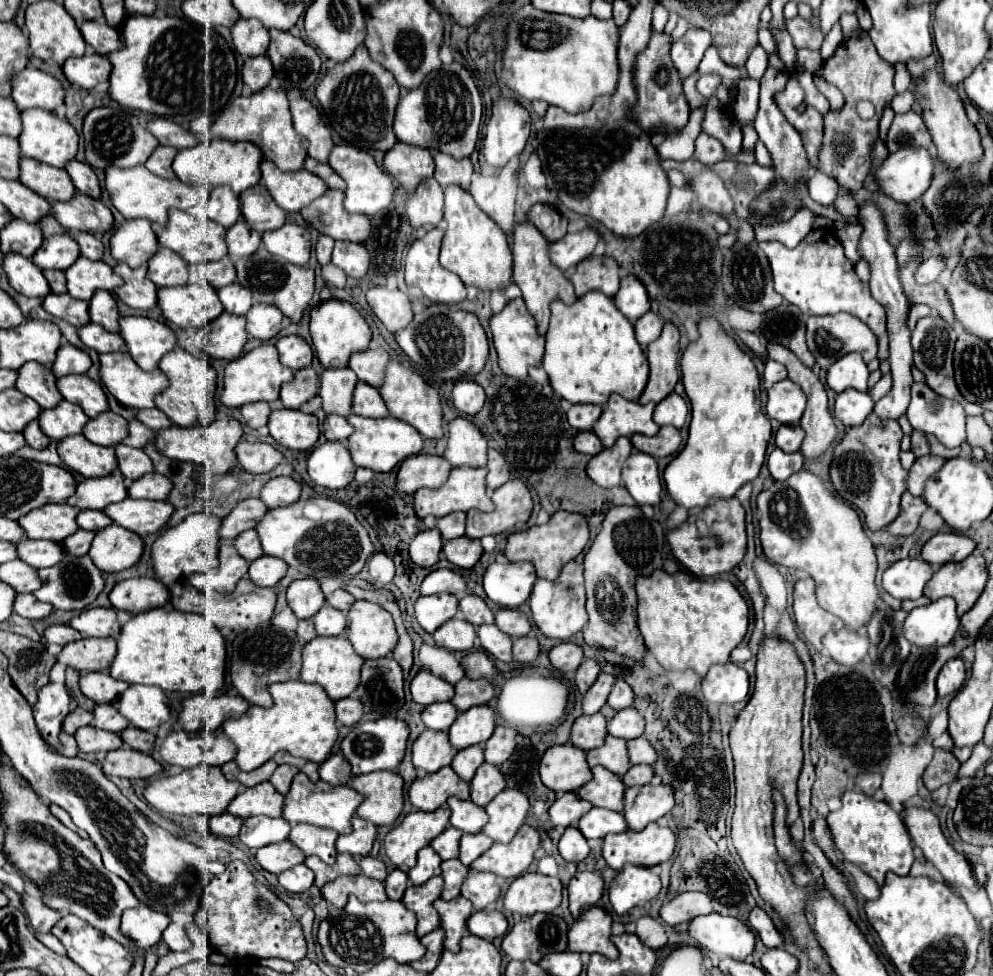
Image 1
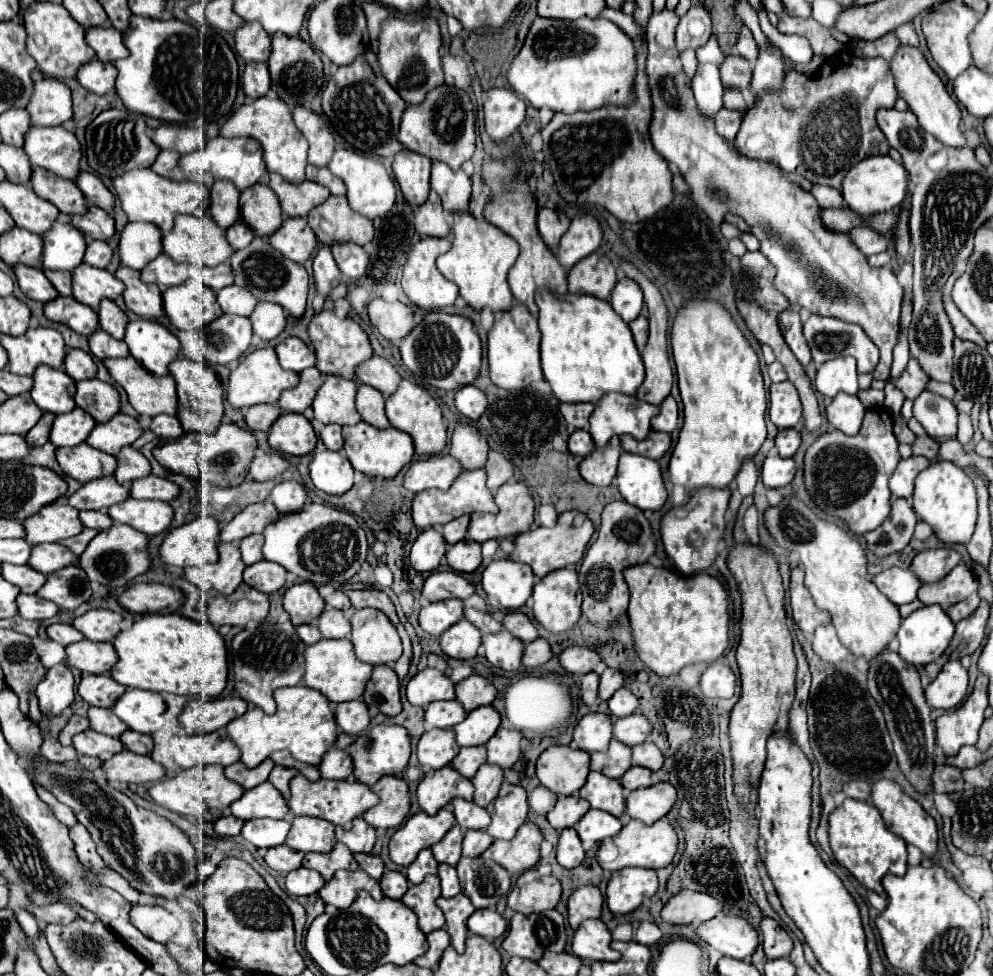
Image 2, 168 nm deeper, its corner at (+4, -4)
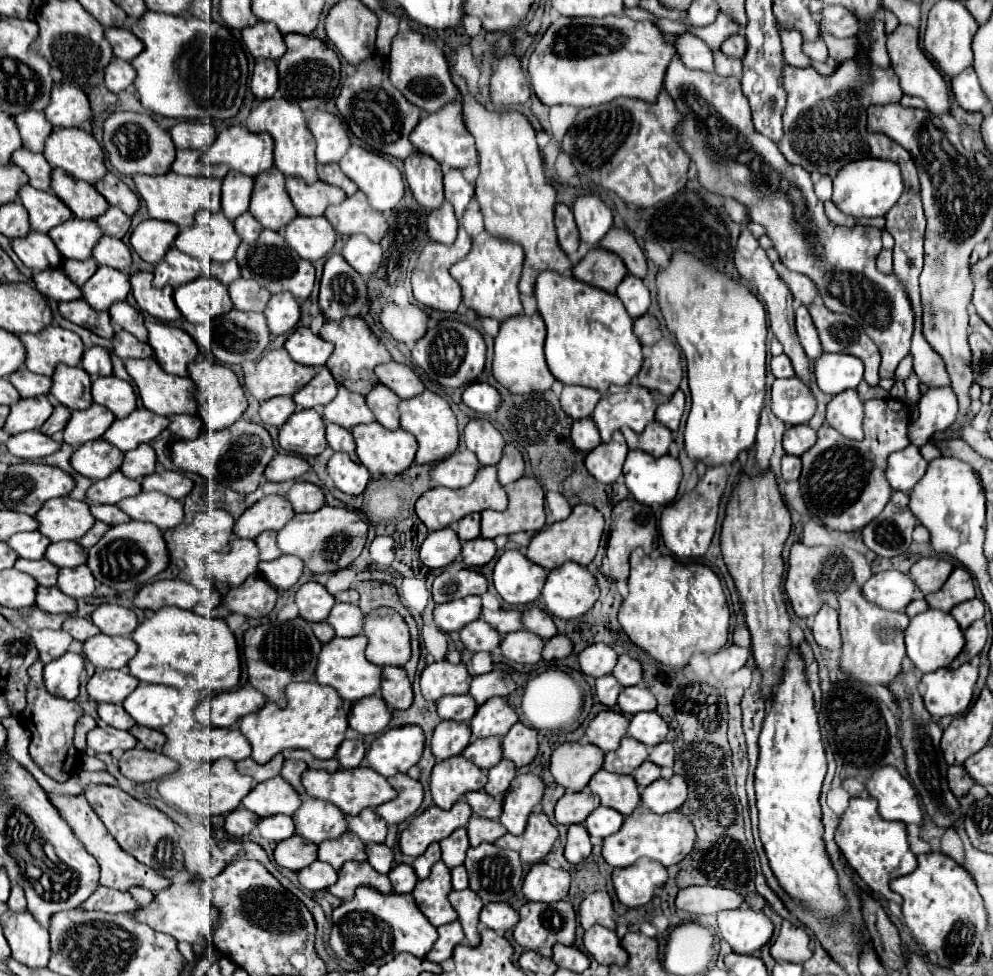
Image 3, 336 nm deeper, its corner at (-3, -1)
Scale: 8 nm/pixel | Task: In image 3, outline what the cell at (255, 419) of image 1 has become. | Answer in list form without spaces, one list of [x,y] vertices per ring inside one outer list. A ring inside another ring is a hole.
[[[274,397],[272,401],[262,403],[260,407],[260,417],[266,425],[274,425],[274,427],[282,427],[288,417],[296,411],[296,405],[290,397]]]

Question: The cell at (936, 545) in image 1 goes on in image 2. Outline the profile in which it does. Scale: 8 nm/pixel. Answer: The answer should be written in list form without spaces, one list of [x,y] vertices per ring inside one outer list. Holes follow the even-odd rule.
[[[929,548],[919,552],[913,558],[913,572],[921,578],[921,582],[937,582],[945,578],[957,564],[961,562],[961,554],[955,548]]]

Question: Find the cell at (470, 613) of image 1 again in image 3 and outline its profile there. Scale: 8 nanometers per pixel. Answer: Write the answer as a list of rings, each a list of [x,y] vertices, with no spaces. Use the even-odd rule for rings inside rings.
[[[484,609],[482,611],[482,619],[492,625],[500,635],[506,635],[506,633],[512,633],[512,631],[520,631],[522,629],[522,613],[516,611],[516,609],[510,609],[510,611],[504,611],[504,609],[498,609],[498,611],[488,611]]]

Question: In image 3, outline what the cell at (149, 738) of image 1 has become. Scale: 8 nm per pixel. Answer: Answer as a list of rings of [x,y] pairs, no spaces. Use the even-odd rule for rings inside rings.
[[[134,725],[134,729],[130,731],[146,749],[152,749],[152,751],[160,751],[166,743],[166,735],[162,731],[156,731],[156,729],[150,729],[150,727],[142,727],[142,725]]]

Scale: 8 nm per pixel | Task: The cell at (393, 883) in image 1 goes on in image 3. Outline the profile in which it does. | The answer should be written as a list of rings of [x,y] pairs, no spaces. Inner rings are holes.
[[[410,865],[392,867],[388,877],[390,877],[390,883],[392,883],[396,893],[410,893],[414,889],[416,881],[418,881],[418,877],[416,877],[416,873],[414,873],[414,869]]]

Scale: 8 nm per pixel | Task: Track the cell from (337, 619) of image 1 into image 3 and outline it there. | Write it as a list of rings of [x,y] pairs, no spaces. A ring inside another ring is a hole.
[[[336,603],[328,615],[328,623],[334,627],[336,635],[352,637],[362,631],[364,615],[358,605],[352,603]]]

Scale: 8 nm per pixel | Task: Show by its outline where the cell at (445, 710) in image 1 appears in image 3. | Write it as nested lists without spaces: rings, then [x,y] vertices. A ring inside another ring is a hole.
[[[448,695],[438,701],[438,715],[442,719],[452,719],[460,723],[468,723],[476,713],[476,701],[472,695]]]

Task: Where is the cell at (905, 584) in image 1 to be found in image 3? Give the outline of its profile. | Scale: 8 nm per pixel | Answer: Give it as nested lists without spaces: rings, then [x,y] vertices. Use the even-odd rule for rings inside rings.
[[[882,571],[872,575],[862,585],[862,595],[866,601],[888,609],[888,611],[904,611],[904,607],[914,599],[916,585],[910,575],[900,571]]]

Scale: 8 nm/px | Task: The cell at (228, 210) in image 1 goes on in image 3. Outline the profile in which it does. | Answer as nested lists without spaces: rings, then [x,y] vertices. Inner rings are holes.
[[[230,171],[224,177],[224,183],[222,183],[222,211],[230,221],[234,221],[240,213],[248,211],[252,187],[254,187],[254,179],[244,175],[244,173]]]

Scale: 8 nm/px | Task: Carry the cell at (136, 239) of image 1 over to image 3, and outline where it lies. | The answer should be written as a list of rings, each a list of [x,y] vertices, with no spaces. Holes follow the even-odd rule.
[[[146,219],[132,231],[130,243],[144,261],[158,263],[164,259],[176,235],[178,235],[176,225],[156,221],[156,219]]]

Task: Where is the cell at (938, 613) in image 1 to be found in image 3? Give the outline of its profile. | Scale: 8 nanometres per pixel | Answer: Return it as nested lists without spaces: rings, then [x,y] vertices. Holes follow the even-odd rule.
[[[928,609],[916,615],[914,619],[910,619],[910,625],[906,629],[906,655],[922,673],[948,667],[960,655],[962,647],[964,647],[964,633],[956,625],[956,621],[950,617],[950,613]]]

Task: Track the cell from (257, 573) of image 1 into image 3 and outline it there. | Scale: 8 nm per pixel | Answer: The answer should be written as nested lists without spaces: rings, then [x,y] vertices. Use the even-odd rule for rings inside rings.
[[[282,555],[274,561],[260,563],[260,575],[276,589],[290,589],[302,575],[304,561],[292,555]]]

